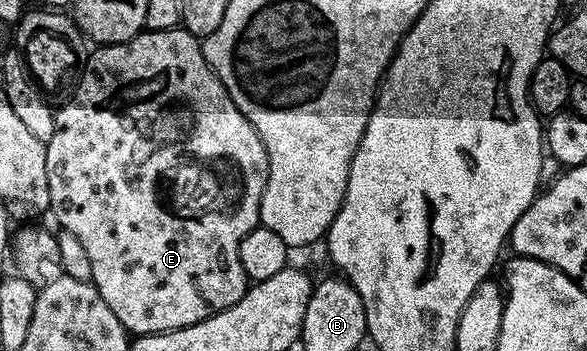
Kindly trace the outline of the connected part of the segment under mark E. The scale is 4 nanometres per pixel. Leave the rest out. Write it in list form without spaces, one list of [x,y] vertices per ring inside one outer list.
[[[177,27],[166,31],[141,31],[128,41],[123,41],[117,45],[100,45],[89,52],[88,61],[85,63],[72,91],[72,98],[61,109],[55,110],[54,135],[50,135],[50,139],[44,147],[46,151],[46,179],[50,179],[50,213],[51,216],[56,216],[57,226],[60,229],[70,231],[70,235],[75,235],[82,242],[82,248],[86,250],[86,255],[90,255],[92,260],[91,282],[102,295],[102,299],[106,299],[106,307],[110,307],[110,311],[114,311],[114,315],[118,315],[118,319],[124,324],[129,334],[139,335],[141,333],[165,333],[171,329],[190,327],[194,323],[202,323],[202,319],[212,317],[215,313],[221,313],[223,309],[228,309],[234,303],[238,303],[242,299],[242,295],[250,288],[250,280],[242,267],[240,244],[242,239],[246,239],[250,235],[252,229],[260,225],[260,200],[268,182],[268,156],[258,131],[254,131],[254,127],[248,122],[246,115],[242,115],[242,111],[238,111],[234,99],[230,99],[226,87],[216,78],[216,72],[209,67],[208,61],[204,57],[201,38],[191,36],[188,30],[183,27]]]

